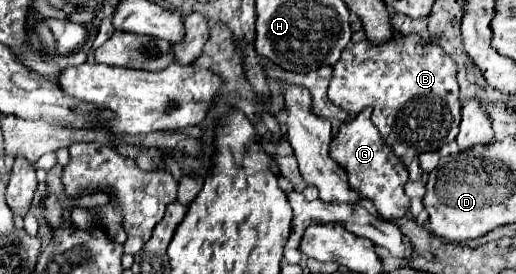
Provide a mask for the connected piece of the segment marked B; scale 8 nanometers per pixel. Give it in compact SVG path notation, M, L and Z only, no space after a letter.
M361 21L351 27L353 41L343 49L339 63L335 63L329 99L349 115L357 115L371 105L372 122L383 141L407 163L425 151L435 151L453 141L461 121L455 61L439 45L419 35L401 35L395 31L391 41L369 43Z

